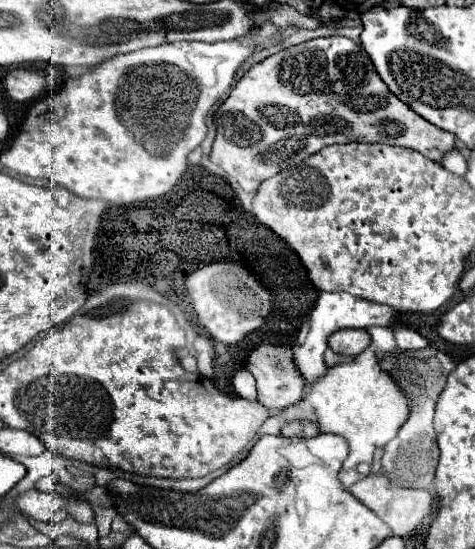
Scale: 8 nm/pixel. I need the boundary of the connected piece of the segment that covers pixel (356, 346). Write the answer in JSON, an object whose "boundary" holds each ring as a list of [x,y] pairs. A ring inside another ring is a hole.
{"boundary":[[[340,330],[330,336],[330,348],[344,356],[356,356],[370,344],[370,334],[366,330]]]}

